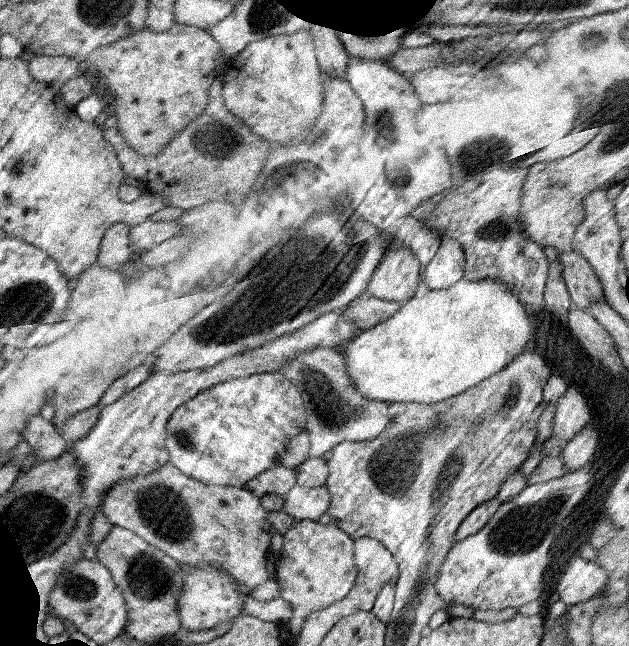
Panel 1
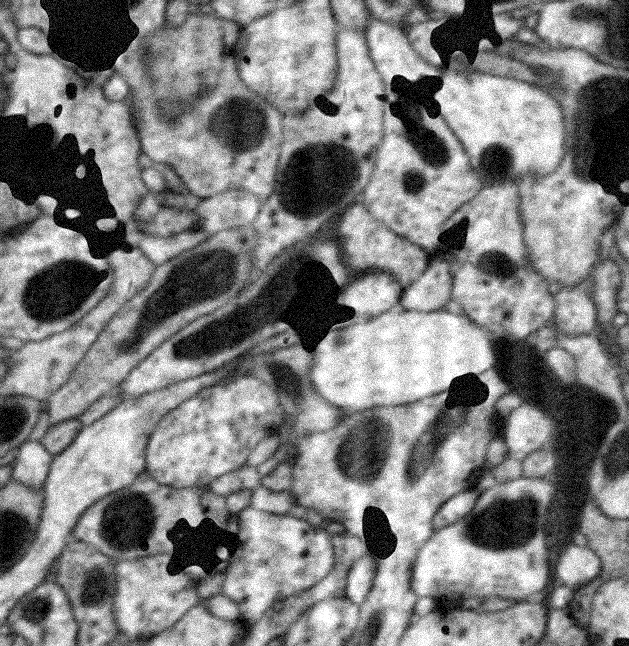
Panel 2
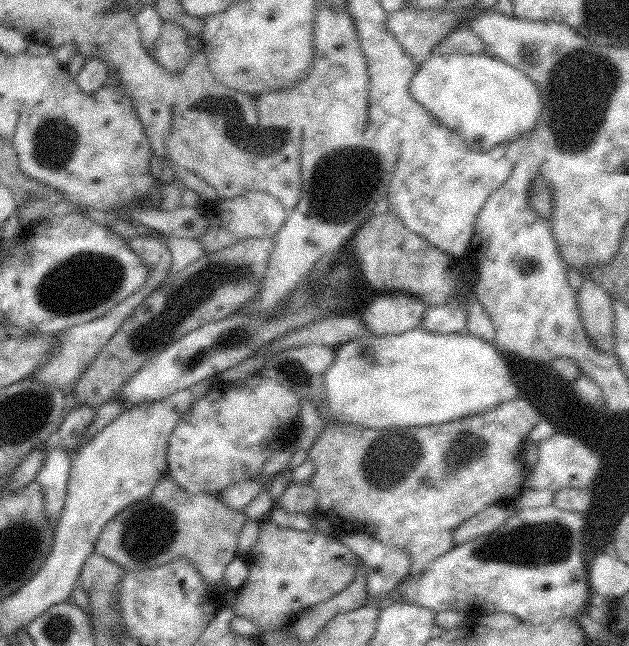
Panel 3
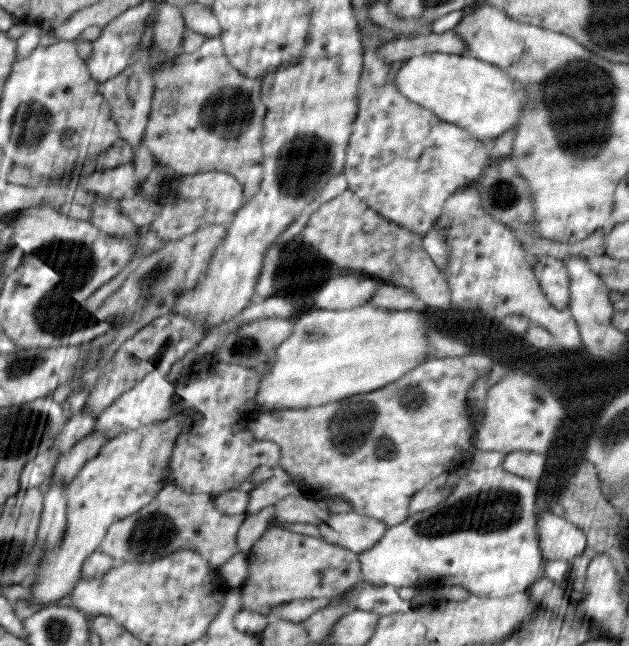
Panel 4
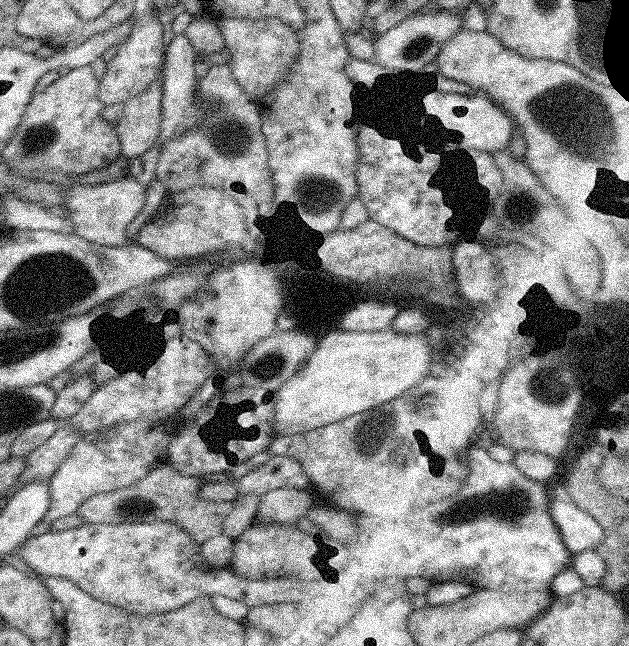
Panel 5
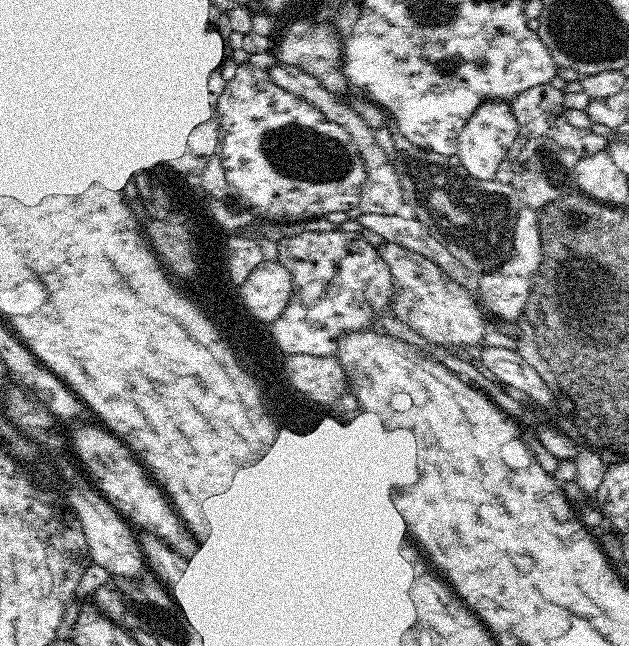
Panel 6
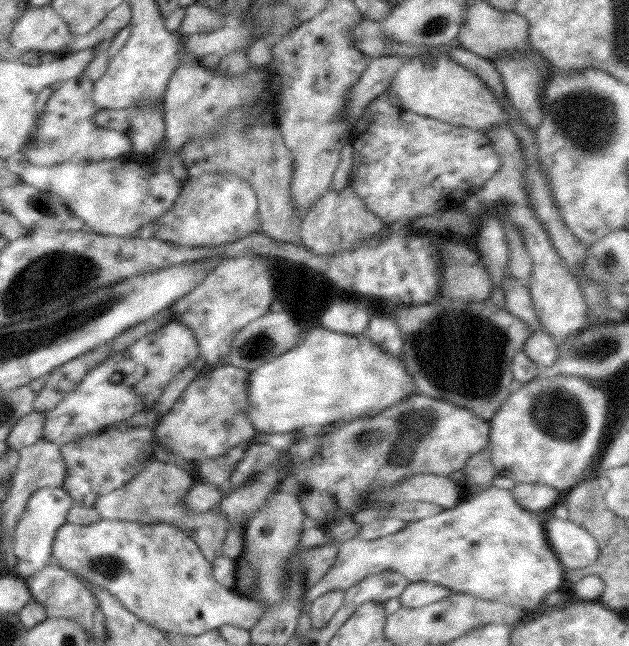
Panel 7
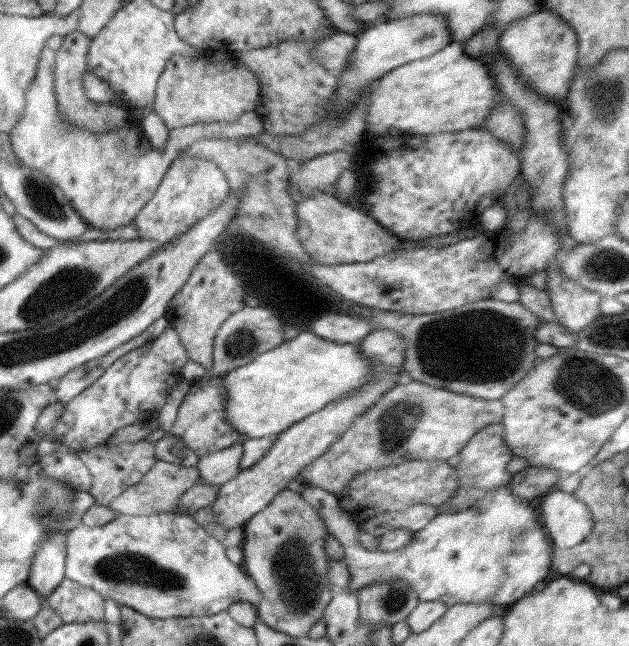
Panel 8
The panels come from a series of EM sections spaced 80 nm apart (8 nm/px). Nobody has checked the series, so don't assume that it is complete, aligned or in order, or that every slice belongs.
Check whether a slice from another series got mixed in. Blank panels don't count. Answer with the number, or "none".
6

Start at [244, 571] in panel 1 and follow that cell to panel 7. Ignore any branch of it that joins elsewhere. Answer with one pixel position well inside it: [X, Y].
[158, 496]

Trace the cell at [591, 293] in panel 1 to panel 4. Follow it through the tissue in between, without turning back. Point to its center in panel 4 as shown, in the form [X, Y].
[554, 280]

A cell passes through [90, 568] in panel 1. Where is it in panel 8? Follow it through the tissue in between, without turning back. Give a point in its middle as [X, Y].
[75, 603]

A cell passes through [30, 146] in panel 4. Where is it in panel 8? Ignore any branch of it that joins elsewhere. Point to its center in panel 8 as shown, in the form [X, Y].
[72, 62]

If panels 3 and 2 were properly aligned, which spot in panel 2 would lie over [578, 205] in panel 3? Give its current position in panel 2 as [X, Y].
[560, 222]

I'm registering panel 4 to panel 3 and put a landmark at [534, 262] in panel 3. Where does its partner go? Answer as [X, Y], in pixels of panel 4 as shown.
[497, 250]

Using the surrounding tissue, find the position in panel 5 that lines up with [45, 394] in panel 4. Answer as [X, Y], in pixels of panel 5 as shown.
[33, 380]

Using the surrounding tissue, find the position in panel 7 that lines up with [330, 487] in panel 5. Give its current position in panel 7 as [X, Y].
[320, 491]

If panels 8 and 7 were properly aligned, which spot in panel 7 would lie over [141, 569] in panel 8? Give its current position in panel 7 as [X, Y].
[132, 572]

